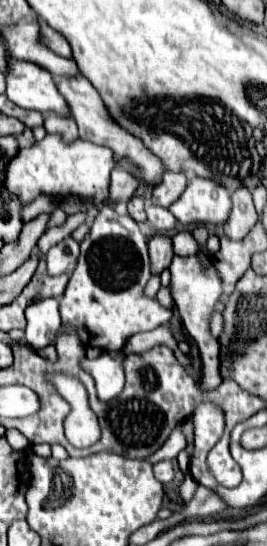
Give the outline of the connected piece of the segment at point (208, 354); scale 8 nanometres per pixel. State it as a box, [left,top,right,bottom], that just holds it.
[169,255,223,391]

